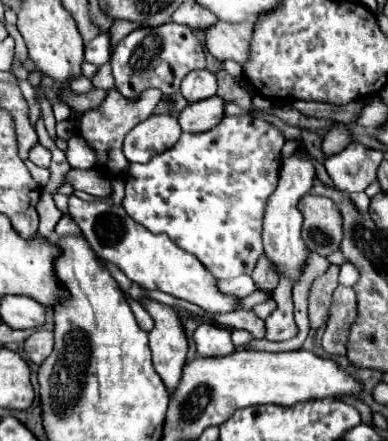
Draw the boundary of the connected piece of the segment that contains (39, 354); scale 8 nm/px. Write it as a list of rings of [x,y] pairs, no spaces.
[[[37,330],[25,340],[25,352],[37,366],[43,364],[43,360],[47,360],[51,348],[53,348],[53,332],[49,330]]]

